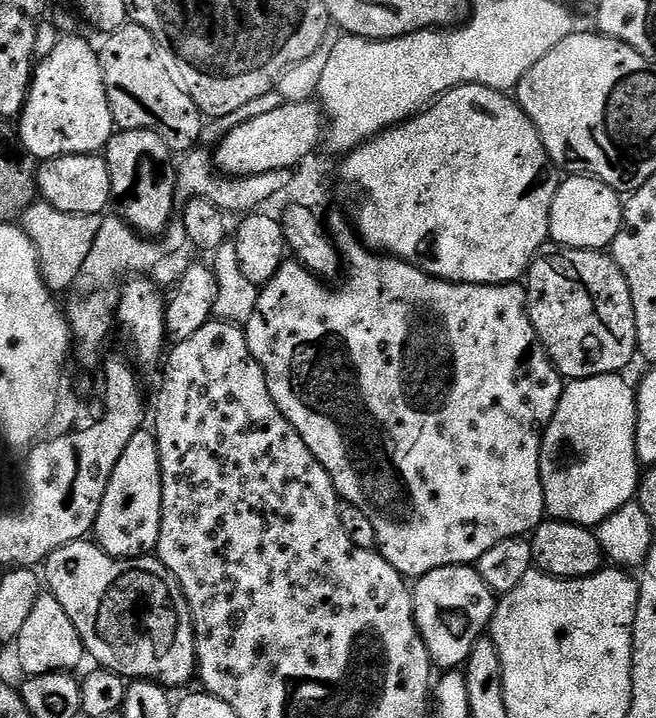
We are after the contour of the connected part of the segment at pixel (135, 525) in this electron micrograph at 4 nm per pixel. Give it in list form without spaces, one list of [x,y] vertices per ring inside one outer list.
[[[141,430],[130,438],[114,474],[110,474],[110,486],[106,486],[106,498],[98,510],[94,540],[107,556],[118,560],[134,560],[137,556],[155,553],[160,523],[162,522],[162,466],[156,433]]]

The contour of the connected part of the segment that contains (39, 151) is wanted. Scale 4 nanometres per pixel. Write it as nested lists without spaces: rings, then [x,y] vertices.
[[[68,34],[53,46],[44,61],[35,65],[32,73],[32,85],[20,111],[18,140],[27,155],[35,156],[37,161],[52,160],[56,156],[73,156],[74,154],[100,154],[108,147],[114,135],[112,111],[108,101],[108,87],[104,85],[104,75],[100,58],[95,47],[91,48],[80,34]]]

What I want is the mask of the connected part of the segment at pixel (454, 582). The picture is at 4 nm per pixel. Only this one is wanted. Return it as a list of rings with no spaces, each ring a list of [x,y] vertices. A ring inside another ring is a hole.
[[[466,564],[430,570],[415,581],[412,608],[416,612],[416,625],[437,669],[456,670],[467,664],[470,650],[489,631],[497,603],[497,593],[482,582],[475,567]]]

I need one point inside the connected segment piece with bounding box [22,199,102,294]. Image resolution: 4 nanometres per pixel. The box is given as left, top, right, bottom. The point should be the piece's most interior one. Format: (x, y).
(63, 241)

